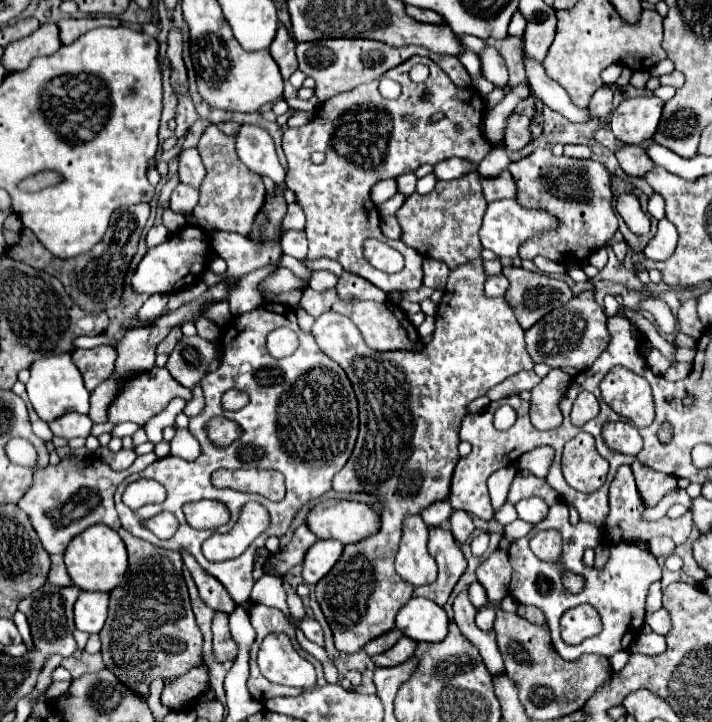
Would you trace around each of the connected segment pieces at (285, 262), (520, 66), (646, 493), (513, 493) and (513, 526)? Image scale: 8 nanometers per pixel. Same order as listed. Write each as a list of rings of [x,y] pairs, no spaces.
[[[283,255],[281,257],[277,268],[279,267],[286,267],[290,269],[290,271],[292,271],[298,279],[302,279],[302,281],[306,281],[306,283],[310,281],[310,277],[312,277],[312,273],[314,273],[314,271],[312,271],[312,269],[308,269],[302,261],[298,261],[298,259],[288,255]]]
[[[504,37],[504,39],[484,39],[486,45],[492,45],[494,49],[500,51],[500,55],[504,57],[506,65],[508,65],[508,71],[510,71],[510,85],[518,85],[520,81],[526,79],[526,69],[524,69],[524,61],[522,61],[522,55],[524,55],[524,41],[522,37]]]
[[[638,461],[632,463],[632,471],[646,507],[654,507],[670,489],[676,487],[676,477],[648,469],[646,465],[640,465]]]
[[[518,471],[514,481],[512,481],[512,487],[510,487],[506,501],[516,505],[520,499],[534,497],[534,495],[544,499],[548,505],[554,505],[554,501],[558,501],[558,493],[544,479],[538,479],[536,475],[532,475],[528,471]]]
[[[516,519],[514,523],[510,523],[510,525],[504,527],[504,535],[508,537],[508,541],[516,541],[516,539],[528,535],[530,531],[532,531],[532,525],[526,523],[526,521],[522,521],[522,519]]]

